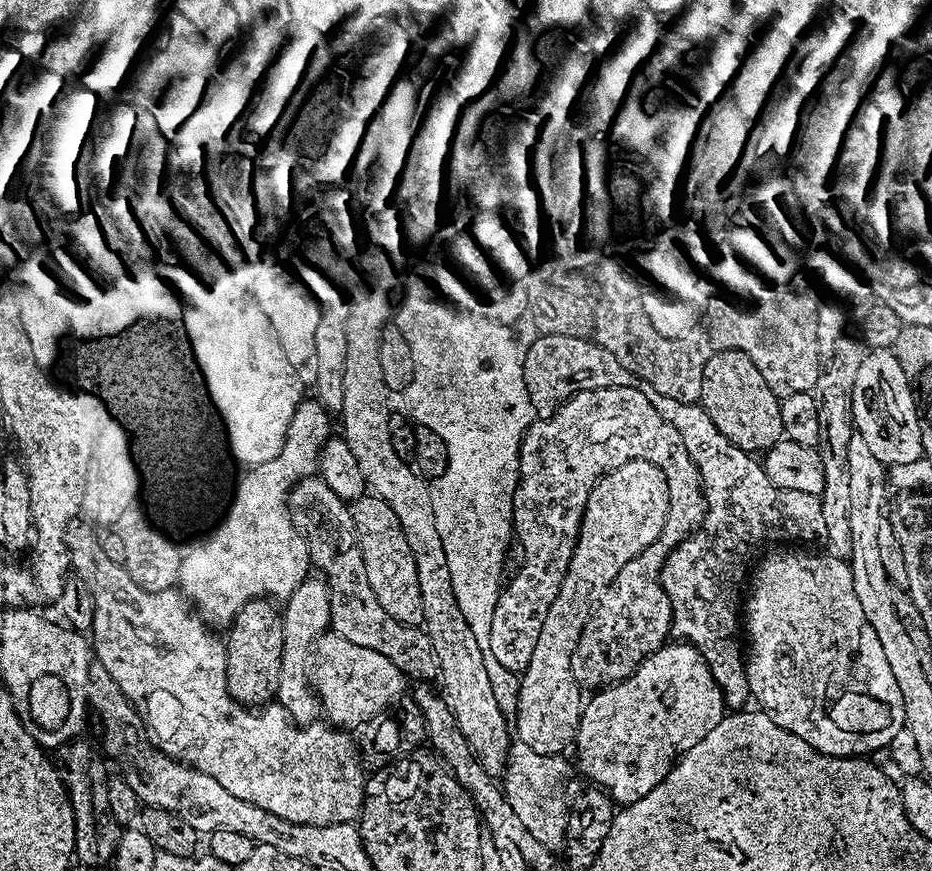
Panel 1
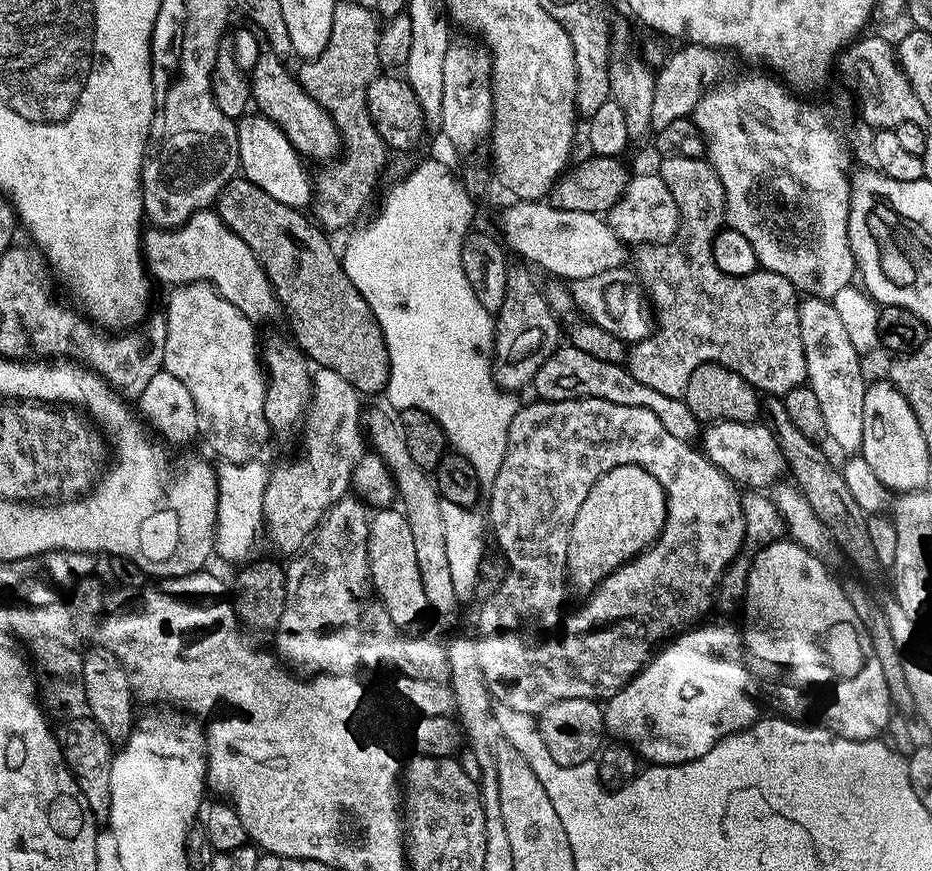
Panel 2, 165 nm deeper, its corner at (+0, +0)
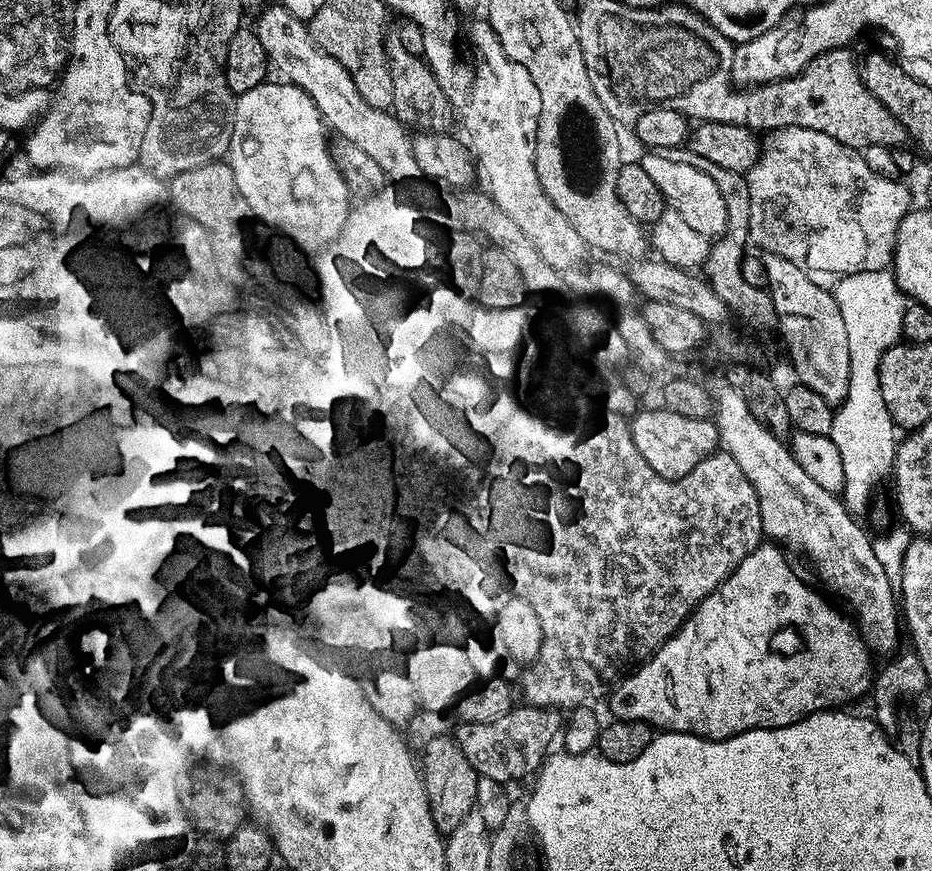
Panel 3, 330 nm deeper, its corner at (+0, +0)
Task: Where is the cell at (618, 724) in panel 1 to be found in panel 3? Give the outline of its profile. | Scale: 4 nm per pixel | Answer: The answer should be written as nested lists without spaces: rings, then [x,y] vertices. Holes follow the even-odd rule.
[[[772,542],[761,543],[759,548],[753,550],[741,564],[735,568],[735,570],[716,587],[708,597],[693,610],[691,616],[688,617],[688,621],[680,627],[680,631],[676,635],[669,638],[659,650],[657,650],[655,656],[650,660],[645,660],[639,668],[635,669],[631,674],[624,677],[610,693],[610,701],[612,700],[612,716],[617,720],[637,720],[642,724],[649,724],[654,730],[663,730],[665,732],[688,732],[691,736],[702,736],[705,740],[728,740],[731,736],[737,736],[743,732],[749,732],[755,728],[785,728],[791,724],[797,724],[799,720],[804,720],[808,716],[813,716],[815,712],[823,712],[825,710],[836,710],[841,706],[848,706],[851,700],[856,700],[864,691],[871,689],[874,684],[874,667],[872,668],[872,659],[874,659],[873,653],[870,651],[867,644],[864,643],[864,637],[860,635],[857,625],[853,623],[851,619],[843,611],[839,612],[832,604],[827,604],[798,573],[792,569],[790,561],[784,557],[785,549],[777,546]]]

